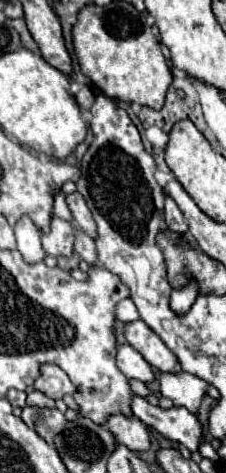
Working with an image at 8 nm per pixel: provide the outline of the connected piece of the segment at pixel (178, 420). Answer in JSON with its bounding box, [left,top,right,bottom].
[131,396,203,452]

